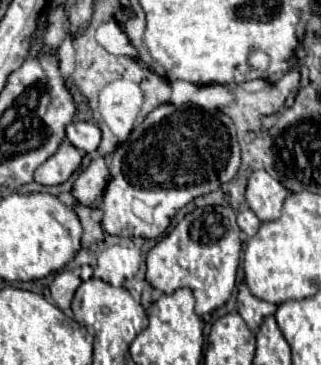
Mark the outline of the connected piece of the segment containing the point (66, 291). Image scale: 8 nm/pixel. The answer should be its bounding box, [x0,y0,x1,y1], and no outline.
[50,271,82,317]

